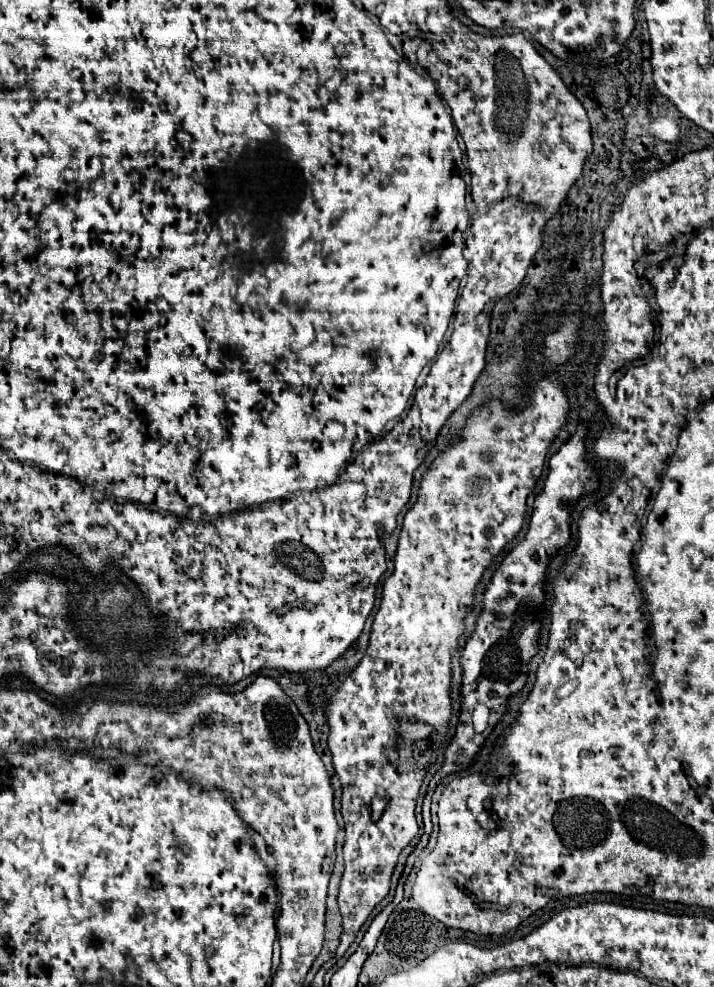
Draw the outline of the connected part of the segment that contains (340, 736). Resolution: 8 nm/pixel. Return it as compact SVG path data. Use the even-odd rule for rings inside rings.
M555 378L541 380L535 386L531 404L523 412L509 412L501 402L489 402L477 408L461 430L459 442L451 448L445 448L431 464L421 482L419 500L405 514L399 548L394 556L393 574L383 584L381 604L372 624L367 654L327 706L329 750L333 754L335 772L343 784L341 812L345 820L345 872L339 886L343 934L335 958L345 954L359 928L369 918L371 910L389 894L397 858L419 830L415 822L415 800L424 773L419 770L395 771L401 740L397 736L399 718L425 722L441 734L443 740L446 739L451 716L451 654L457 650L457 640L465 628L463 618L473 604L473 592L485 568L521 530L527 510L527 496L533 492L535 482L543 472L547 448L563 428L567 410L567 396ZM373 798L387 800L387 808L377 822L371 822L369 818Z

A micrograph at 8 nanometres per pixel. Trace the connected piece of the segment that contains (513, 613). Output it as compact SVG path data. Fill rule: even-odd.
M579 426L575 436L571 436L559 452L555 452L549 460L549 472L543 482L543 490L535 496L531 522L525 538L503 558L499 568L495 570L485 594L483 608L477 616L475 630L465 642L465 648L459 656L459 664L463 668L461 682L461 714L455 728L455 738L445 748L445 760L437 774L433 774L429 786L437 786L441 778L451 772L459 772L469 766L487 734L501 720L505 712L505 702L511 694L519 692L527 680L527 662L537 652L537 636L541 630L539 610L545 600L543 582L545 582L545 564L549 558L569 542L569 512L571 504L587 492L593 492L599 482L595 480L595 470L583 462L585 458L585 434L587 426ZM477 702L491 704L489 726L483 734L473 730L471 712Z

